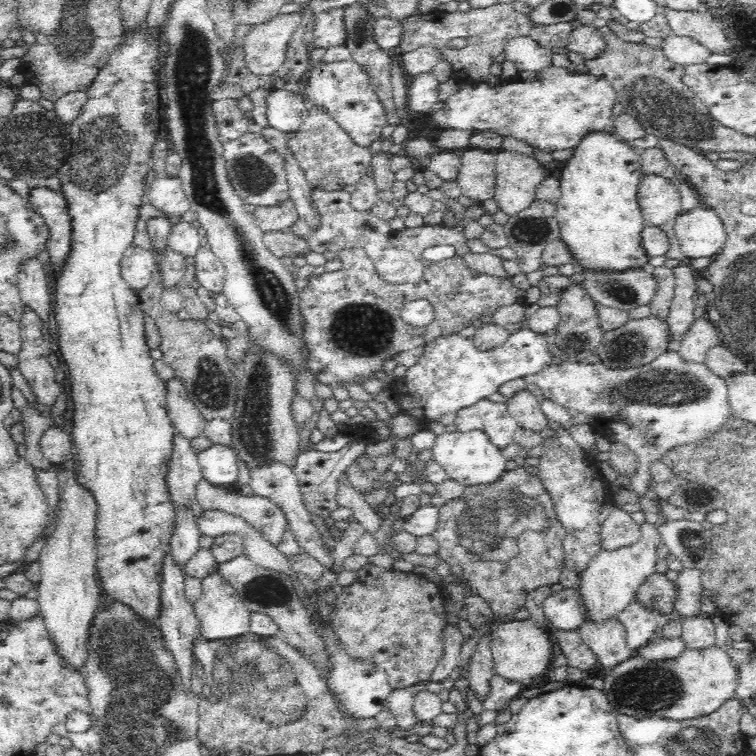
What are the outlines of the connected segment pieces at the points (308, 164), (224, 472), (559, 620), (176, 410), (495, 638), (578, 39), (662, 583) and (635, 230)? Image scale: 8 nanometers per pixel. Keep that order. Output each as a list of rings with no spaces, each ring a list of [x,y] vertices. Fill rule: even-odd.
[[[318,109],[309,110],[309,116],[296,136],[289,140],[289,147],[302,167],[309,187],[326,192],[344,190],[348,185],[356,186],[367,174],[373,156],[368,148],[356,145],[324,110]]]
[[[213,444],[208,450],[197,454],[202,478],[210,485],[230,488],[237,481],[237,452],[232,447]]]
[[[570,588],[555,592],[544,602],[545,618],[557,630],[577,630],[584,618],[579,596]]]
[[[178,377],[172,378],[166,386],[167,411],[174,427],[174,435],[180,435],[191,442],[194,437],[203,434],[207,420],[192,404],[184,383]]]
[[[507,619],[495,624],[491,630],[490,648],[493,656],[493,674],[518,686],[529,687],[536,678],[545,675],[553,662],[549,633],[534,625],[530,619]]]
[[[581,25],[569,36],[567,48],[569,51],[581,54],[585,60],[598,58],[606,51],[604,35],[599,28]]]
[[[654,572],[635,594],[635,598],[646,605],[648,609],[660,611],[668,617],[675,610],[677,591],[674,584],[668,580],[667,576],[658,572]]]
[[[588,134],[588,138],[584,138],[582,142],[573,150],[573,155],[567,160],[567,163],[561,170],[561,176],[559,180],[561,196],[558,198],[556,204],[557,213],[556,220],[558,225],[560,225],[560,234],[559,239],[564,243],[568,253],[572,255],[572,263],[578,271],[588,273],[626,273],[630,269],[645,269],[651,270],[651,267],[648,265],[648,259],[650,256],[646,254],[646,251],[643,249],[641,240],[642,240],[642,229],[645,227],[645,220],[640,210],[637,191],[643,177],[643,172],[641,171],[641,155],[639,151],[625,143],[624,141],[617,138],[615,135],[612,137],[608,134]]]

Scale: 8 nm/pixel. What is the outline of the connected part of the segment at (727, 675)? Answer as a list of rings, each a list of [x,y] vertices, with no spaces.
[[[712,645],[702,650],[684,649],[676,658],[646,662],[633,655],[602,678],[604,693],[616,714],[629,717],[656,715],[673,721],[692,720],[718,710],[738,687],[736,663],[725,649]]]

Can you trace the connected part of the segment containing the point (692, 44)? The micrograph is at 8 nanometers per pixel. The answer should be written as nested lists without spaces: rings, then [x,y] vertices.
[[[670,34],[663,39],[662,50],[666,59],[672,64],[705,66],[706,59],[712,54],[708,47],[693,38]]]

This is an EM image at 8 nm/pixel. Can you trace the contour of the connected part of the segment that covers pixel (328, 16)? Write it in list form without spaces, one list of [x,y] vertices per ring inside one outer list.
[[[336,7],[315,15],[316,23],[313,31],[311,47],[327,49],[332,46],[343,46],[346,41],[344,26],[344,9]]]

